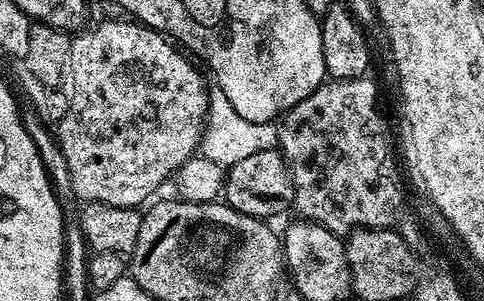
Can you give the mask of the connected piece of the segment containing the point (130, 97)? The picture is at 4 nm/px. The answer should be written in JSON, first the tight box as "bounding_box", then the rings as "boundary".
{"bounding_box":[58,19,210,208],"boundary":[[[108,19],[105,23],[98,24],[97,27],[89,26],[87,29],[72,35],[70,61],[68,62],[70,94],[66,113],[58,121],[58,127],[60,127],[58,144],[61,152],[65,155],[66,165],[69,166],[70,181],[73,183],[74,193],[80,201],[84,203],[106,203],[115,207],[139,208],[140,203],[145,202],[144,204],[147,204],[153,198],[151,195],[159,189],[160,182],[168,174],[169,178],[173,173],[180,170],[183,163],[197,154],[208,117],[210,87],[204,84],[204,79],[200,76],[201,68],[195,62],[192,62],[192,64],[184,59],[182,55],[184,53],[173,46],[161,32],[153,31],[152,28],[144,26],[139,21],[124,19]]]}

